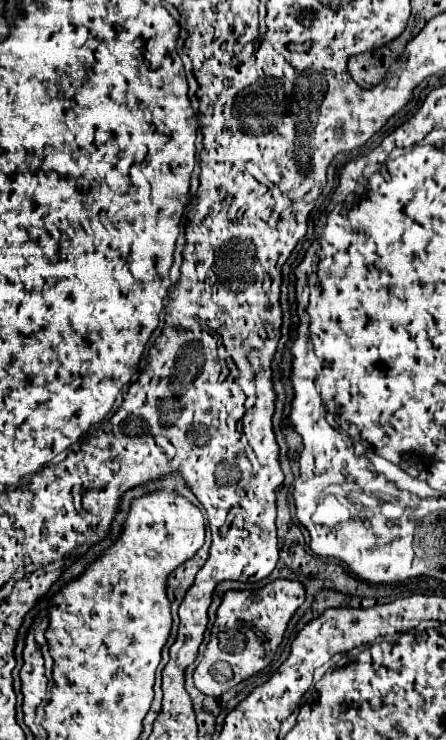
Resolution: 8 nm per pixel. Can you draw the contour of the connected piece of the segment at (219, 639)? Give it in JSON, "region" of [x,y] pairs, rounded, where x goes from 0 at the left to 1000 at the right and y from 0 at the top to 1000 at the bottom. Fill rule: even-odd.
{"region":[[[617,782],[572,799],[509,799],[487,823],[455,893],[433,907],[437,928],[469,942],[496,942],[540,920],[594,904],[643,850],[648,836],[684,812],[684,793],[666,782]]]}

